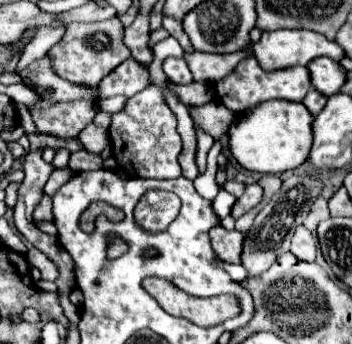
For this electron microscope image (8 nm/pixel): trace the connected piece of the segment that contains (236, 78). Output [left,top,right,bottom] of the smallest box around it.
[213,57,311,113]

